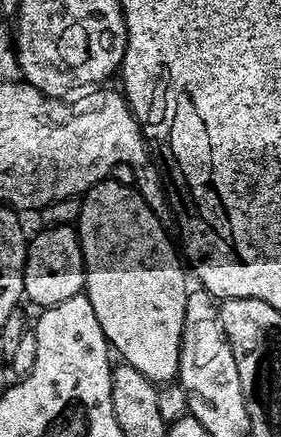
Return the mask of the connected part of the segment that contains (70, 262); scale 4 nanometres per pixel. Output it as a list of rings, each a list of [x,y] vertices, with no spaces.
[[[74,225],[46,227],[28,241],[27,259],[23,269],[23,292],[26,301],[36,302],[39,308],[56,306],[80,293],[86,285],[86,266],[79,231]]]

